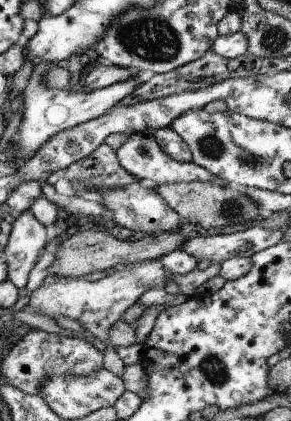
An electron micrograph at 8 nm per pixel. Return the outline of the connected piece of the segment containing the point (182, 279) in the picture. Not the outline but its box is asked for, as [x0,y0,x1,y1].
[29,259,219,344]

